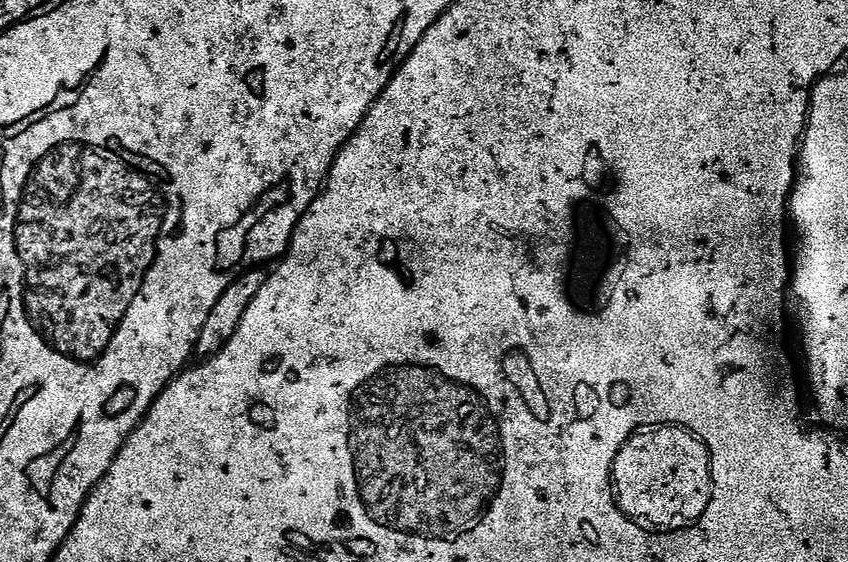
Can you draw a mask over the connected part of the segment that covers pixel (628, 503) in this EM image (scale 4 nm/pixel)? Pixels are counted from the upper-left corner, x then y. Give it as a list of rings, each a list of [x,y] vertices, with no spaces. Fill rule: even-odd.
[[[651,420],[649,424],[635,424],[630,429],[630,438],[626,438],[626,442],[618,450],[610,469],[610,491],[620,511],[631,520],[643,524],[649,530],[659,530],[662,534],[677,536],[682,530],[690,530],[692,520],[696,520],[696,492],[708,492],[708,496],[712,496],[712,488],[708,488],[708,468],[712,468],[712,464],[708,464],[708,456],[696,456],[696,428],[688,428],[684,420]],[[680,464],[696,464],[696,472],[692,472],[692,492],[680,492]]]

